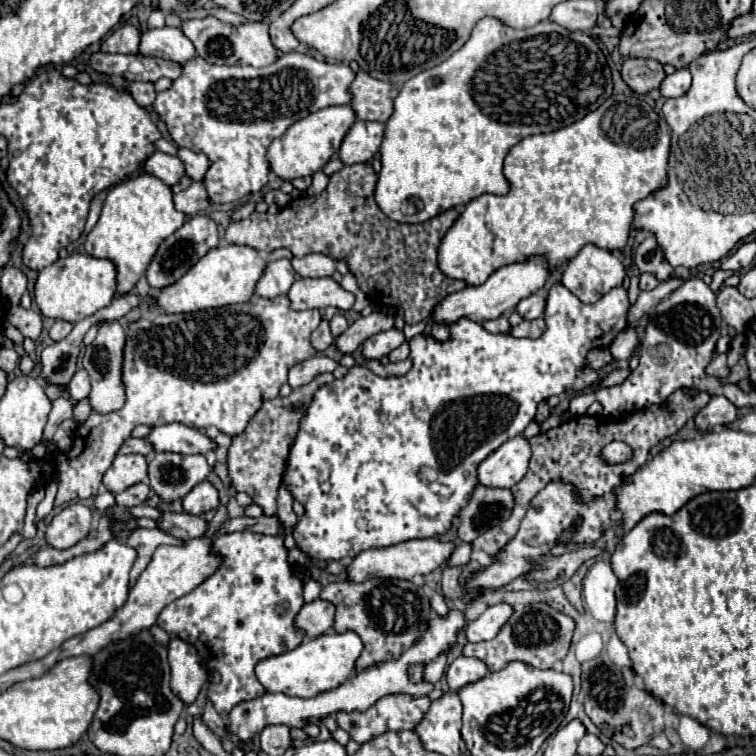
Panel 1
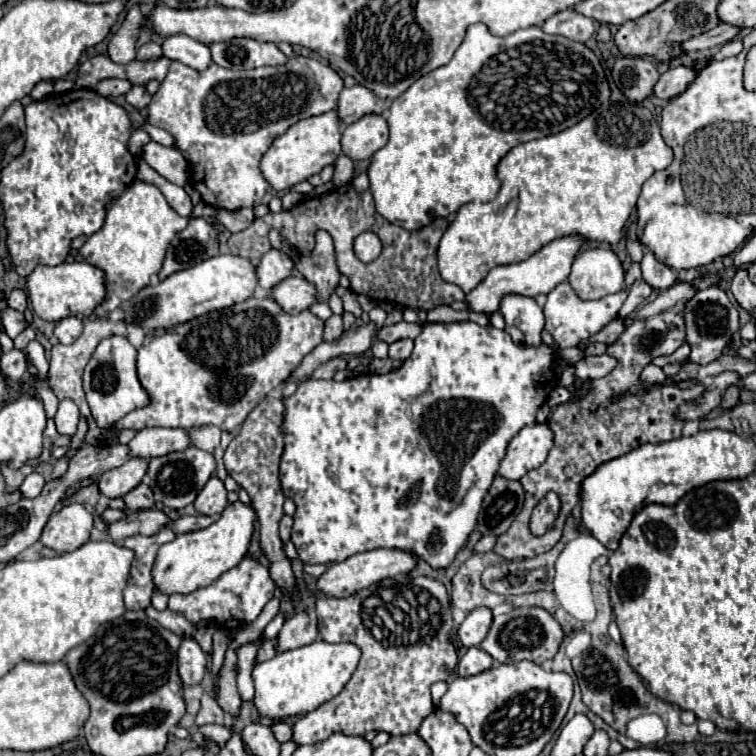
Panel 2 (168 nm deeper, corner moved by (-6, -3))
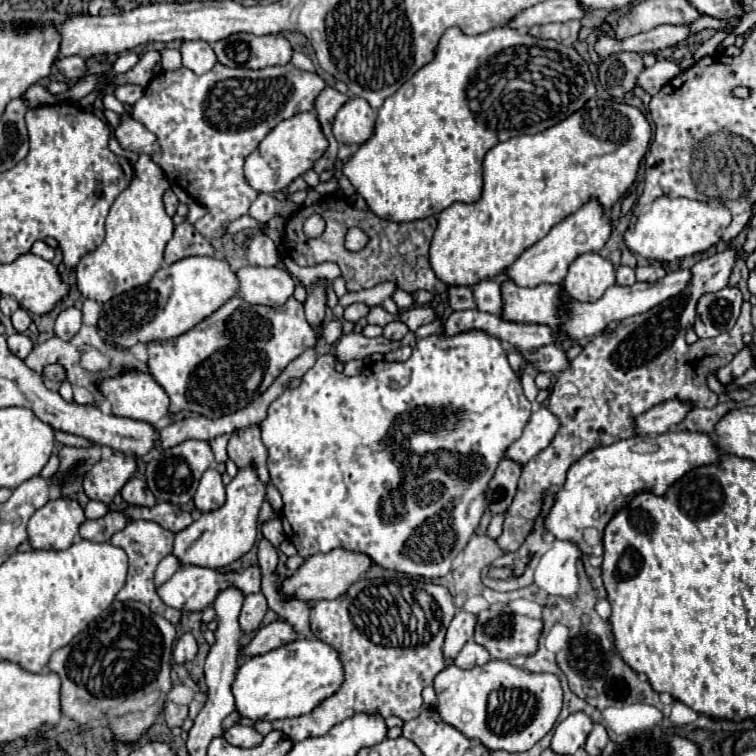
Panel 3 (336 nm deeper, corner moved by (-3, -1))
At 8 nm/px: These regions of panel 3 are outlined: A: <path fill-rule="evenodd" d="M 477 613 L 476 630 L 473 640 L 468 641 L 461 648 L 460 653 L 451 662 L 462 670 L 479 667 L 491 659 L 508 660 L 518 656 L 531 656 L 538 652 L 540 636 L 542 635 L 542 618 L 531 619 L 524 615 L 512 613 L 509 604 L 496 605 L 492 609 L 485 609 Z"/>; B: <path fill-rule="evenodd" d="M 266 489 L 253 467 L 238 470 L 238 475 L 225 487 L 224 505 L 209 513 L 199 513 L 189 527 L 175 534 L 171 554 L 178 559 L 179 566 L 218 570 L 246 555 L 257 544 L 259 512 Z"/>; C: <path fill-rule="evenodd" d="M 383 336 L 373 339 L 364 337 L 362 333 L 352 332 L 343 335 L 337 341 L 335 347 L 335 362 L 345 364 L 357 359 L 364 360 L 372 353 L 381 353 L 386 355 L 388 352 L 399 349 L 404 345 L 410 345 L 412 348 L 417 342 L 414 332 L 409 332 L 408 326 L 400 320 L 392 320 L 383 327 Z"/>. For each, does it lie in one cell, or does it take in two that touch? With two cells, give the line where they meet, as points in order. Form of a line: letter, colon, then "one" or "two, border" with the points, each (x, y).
A: two, border (472, 640), (479, 643), (492, 657)
B: one
C: two, border (408, 331), (399, 340), (391, 340), (383, 336)

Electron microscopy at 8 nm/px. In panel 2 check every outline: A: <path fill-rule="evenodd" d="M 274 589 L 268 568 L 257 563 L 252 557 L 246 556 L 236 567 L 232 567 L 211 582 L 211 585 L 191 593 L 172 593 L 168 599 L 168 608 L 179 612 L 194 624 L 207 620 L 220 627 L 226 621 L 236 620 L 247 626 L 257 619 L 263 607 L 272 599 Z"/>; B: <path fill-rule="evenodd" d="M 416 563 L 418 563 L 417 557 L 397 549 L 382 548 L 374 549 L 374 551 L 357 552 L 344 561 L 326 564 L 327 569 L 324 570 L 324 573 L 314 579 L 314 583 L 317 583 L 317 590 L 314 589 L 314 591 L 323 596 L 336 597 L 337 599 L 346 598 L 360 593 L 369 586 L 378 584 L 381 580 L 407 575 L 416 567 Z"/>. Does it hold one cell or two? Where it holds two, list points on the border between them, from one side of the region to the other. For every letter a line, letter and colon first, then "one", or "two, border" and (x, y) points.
A: one
B: one

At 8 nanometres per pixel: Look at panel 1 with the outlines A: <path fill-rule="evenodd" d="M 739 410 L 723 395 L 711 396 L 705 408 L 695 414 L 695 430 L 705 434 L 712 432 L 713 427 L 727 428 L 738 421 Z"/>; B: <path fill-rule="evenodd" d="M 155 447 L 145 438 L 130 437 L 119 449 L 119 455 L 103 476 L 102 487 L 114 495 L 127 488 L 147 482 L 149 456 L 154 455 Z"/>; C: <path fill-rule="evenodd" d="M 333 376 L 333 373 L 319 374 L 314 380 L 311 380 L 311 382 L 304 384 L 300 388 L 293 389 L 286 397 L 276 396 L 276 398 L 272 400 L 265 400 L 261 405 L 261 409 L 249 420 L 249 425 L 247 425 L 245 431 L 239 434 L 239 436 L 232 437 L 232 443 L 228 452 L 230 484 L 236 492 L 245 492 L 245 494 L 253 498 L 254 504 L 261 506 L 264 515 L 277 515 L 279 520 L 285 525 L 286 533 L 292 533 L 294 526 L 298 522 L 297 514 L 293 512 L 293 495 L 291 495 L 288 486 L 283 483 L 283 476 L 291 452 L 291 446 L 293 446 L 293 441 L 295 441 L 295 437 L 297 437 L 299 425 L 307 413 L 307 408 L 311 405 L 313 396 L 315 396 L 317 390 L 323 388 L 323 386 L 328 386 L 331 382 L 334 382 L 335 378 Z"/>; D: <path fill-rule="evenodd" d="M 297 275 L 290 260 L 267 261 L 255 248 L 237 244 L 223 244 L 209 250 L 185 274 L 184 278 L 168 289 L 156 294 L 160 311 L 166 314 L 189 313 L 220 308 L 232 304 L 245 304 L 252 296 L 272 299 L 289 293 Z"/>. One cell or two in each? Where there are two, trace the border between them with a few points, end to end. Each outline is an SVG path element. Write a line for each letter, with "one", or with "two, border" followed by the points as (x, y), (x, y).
A: one
B: two, border (119, 455), (134, 452), (148, 458)
C: two, border (282, 482), (278, 487), (276, 495), (276, 514)
D: two, border (268, 261), (256, 282), (254, 290), (256, 294)

